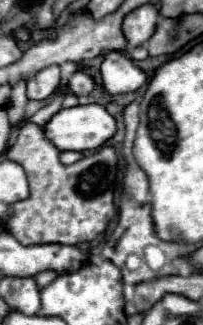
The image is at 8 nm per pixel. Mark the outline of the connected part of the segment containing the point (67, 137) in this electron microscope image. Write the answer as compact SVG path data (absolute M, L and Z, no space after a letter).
M101 104L59 110L43 128L47 140L59 150L97 150L117 132L115 118Z

